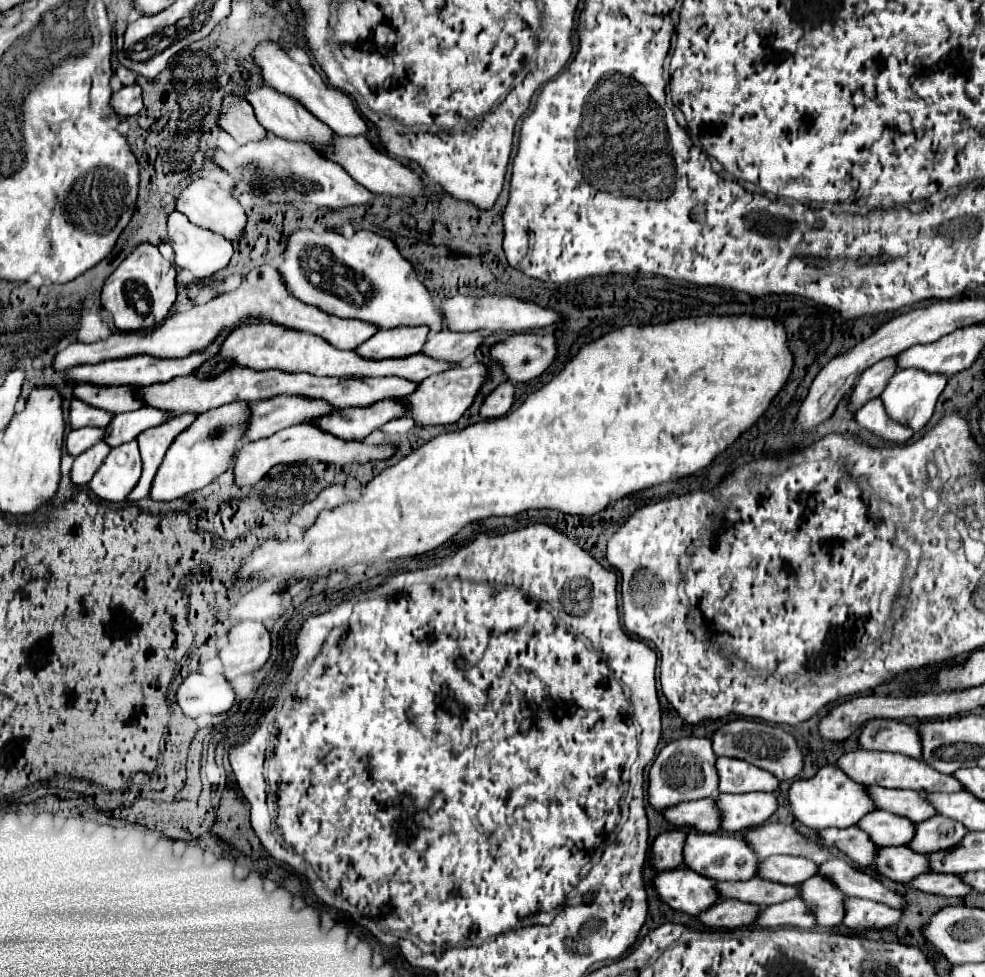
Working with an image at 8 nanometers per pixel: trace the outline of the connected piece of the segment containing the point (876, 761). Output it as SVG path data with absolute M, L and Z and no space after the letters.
M852 750L852 752L844 754L842 758L838 758L834 766L846 770L846 774L850 774L850 778L854 778L856 782L862 782L866 786L878 784L884 788L910 788L910 790L918 790L918 792L956 792L956 790L962 790L962 784L958 780L950 778L948 774L936 772L934 768L924 764L922 760L906 758L902 754Z

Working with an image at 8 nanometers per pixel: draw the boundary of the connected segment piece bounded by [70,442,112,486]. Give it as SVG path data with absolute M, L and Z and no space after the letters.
M98 442L98 446L92 446L90 450L82 452L80 456L74 458L74 466L72 466L72 482L76 486L84 486L92 480L94 472L98 470L98 466L102 464L102 460L108 456L112 448L106 442Z

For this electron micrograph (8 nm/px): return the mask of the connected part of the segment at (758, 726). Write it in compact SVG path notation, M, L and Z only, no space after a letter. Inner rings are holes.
M736 718L736 720L722 724L716 732L712 732L710 740L712 740L712 748L714 748L716 756L730 756L730 758L746 760L762 770L768 770L778 780L796 778L796 774L802 770L802 752L800 752L800 746L796 744L794 736L784 732L782 728L770 726L766 722Z

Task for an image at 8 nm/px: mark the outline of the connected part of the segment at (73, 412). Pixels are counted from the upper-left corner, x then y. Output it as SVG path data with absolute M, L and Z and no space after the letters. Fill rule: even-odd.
M72 400L70 402L70 426L72 428L84 428L84 426L98 426L98 428L106 428L108 422L112 420L114 414L106 412L106 410L98 410L92 408L88 404L84 404L82 400Z

